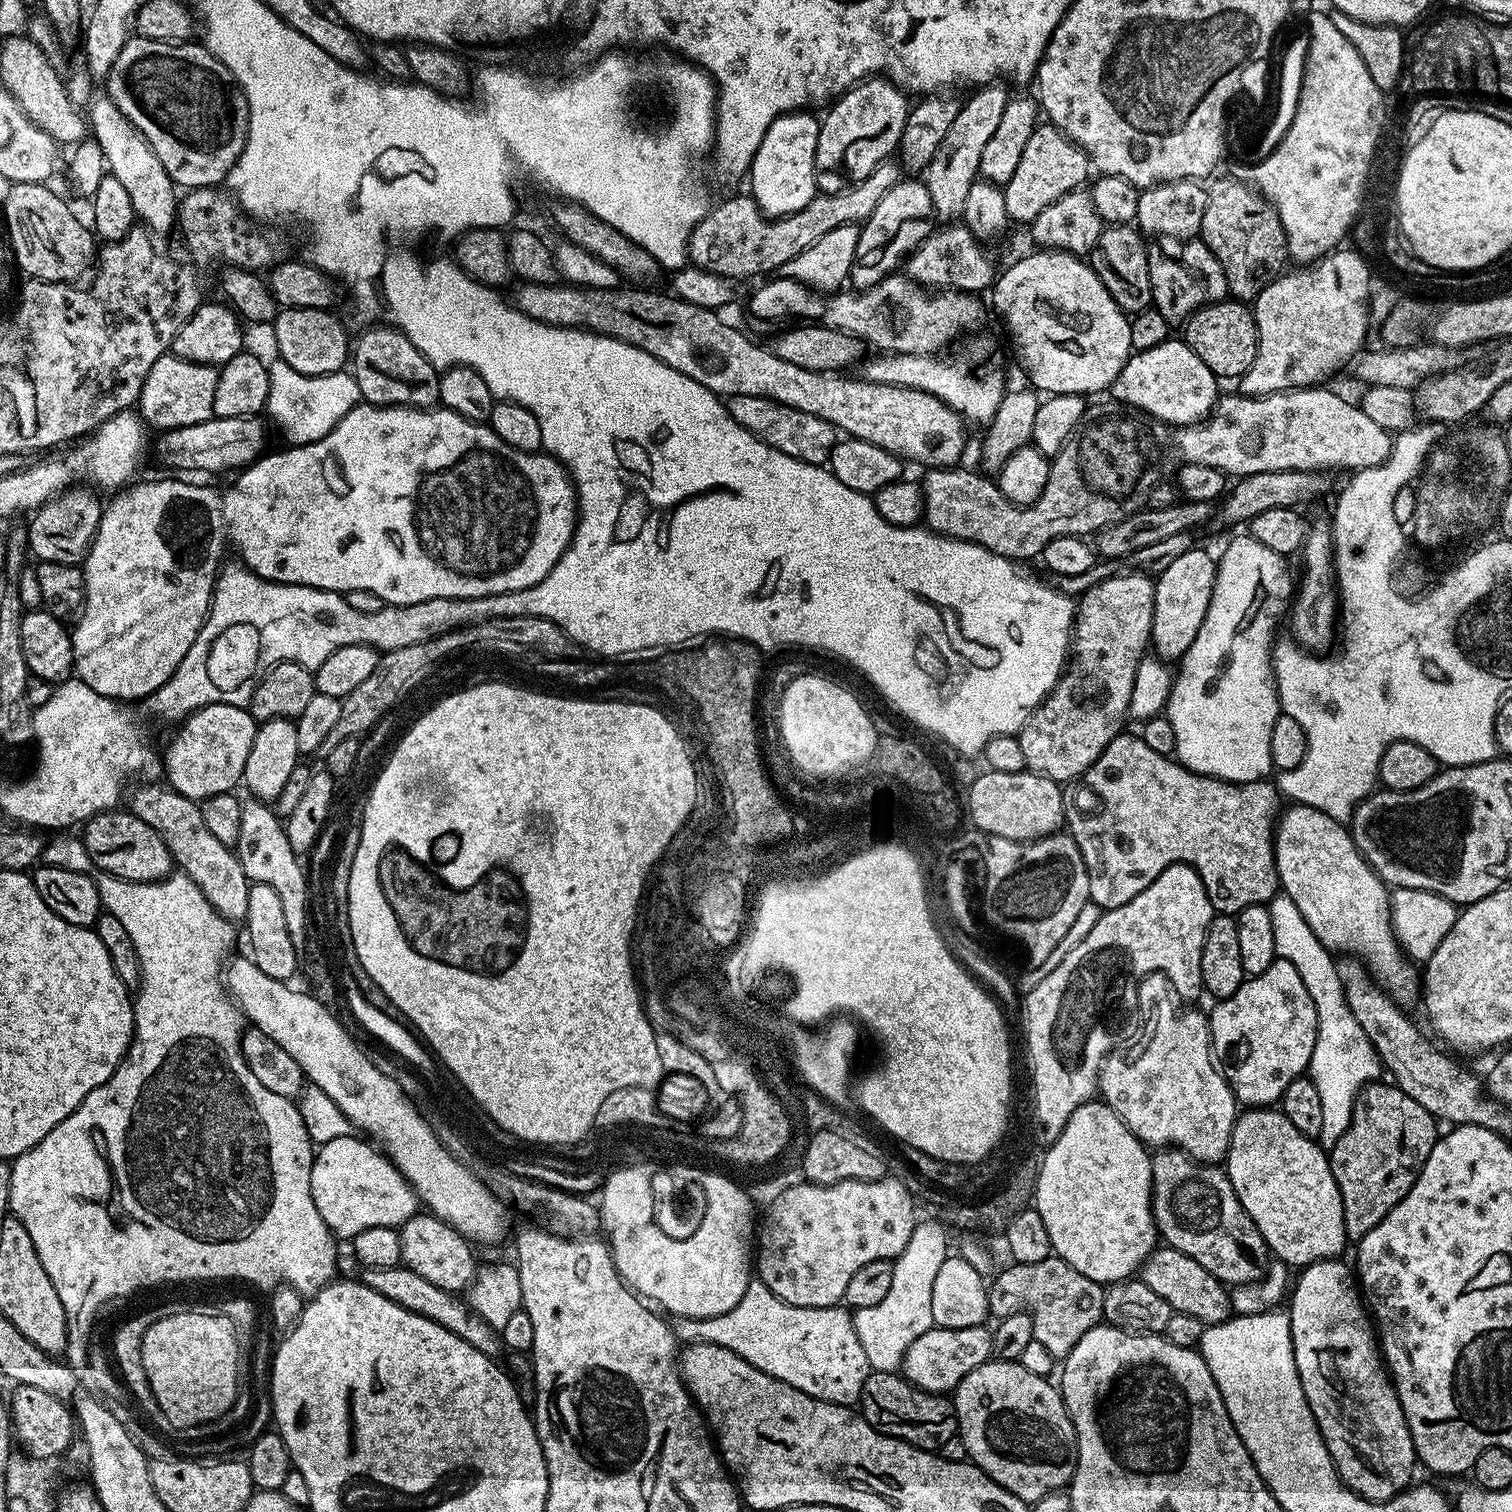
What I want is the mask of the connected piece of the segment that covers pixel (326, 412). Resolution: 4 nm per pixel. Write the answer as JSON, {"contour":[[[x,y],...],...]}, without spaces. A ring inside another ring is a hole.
{"contour":[[[279,358],[272,360],[268,364],[270,394],[266,412],[285,434],[289,445],[310,444],[322,439],[342,417],[361,403],[358,384],[347,371],[308,376],[293,370],[284,360]]]}

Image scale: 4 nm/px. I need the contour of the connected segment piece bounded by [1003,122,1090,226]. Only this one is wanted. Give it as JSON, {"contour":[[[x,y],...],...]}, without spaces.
{"contour":[[[1047,122],[1041,123],[1033,128],[1030,142],[1026,142],[1026,150],[1022,150],[1022,159],[1019,160],[1018,167],[1014,169],[1014,178],[1010,178],[1010,182],[1003,185],[1009,221],[1016,223],[1017,220],[1024,226],[1031,225],[1032,220],[1038,218],[1038,214],[1042,214],[1042,210],[1046,210],[1046,206],[1050,206],[1050,202],[1058,202],[1058,198],[1062,198],[1062,194],[1077,191],[1083,185],[1080,183],[1084,179],[1086,179],[1085,181],[1089,179],[1088,172],[1090,173],[1088,155],[1054,125]]]}

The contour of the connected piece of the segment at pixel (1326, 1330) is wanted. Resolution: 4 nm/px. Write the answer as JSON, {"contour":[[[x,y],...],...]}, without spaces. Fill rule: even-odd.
{"contour":[[[1340,1258],[1335,1260],[1319,1260],[1318,1262],[1307,1265],[1307,1267],[1301,1271],[1304,1273],[1302,1273],[1297,1280],[1295,1277],[1294,1287],[1290,1292],[1290,1303],[1286,1308],[1288,1321],[1290,1322],[1290,1330],[1292,1331],[1294,1362],[1298,1366],[1298,1378],[1302,1382],[1302,1390],[1306,1394],[1306,1402],[1314,1414],[1316,1425],[1320,1427],[1320,1433],[1326,1442],[1326,1450],[1332,1455],[1332,1464],[1336,1467],[1336,1473],[1340,1475],[1344,1485],[1346,1485],[1351,1492],[1357,1492],[1359,1496],[1367,1500],[1386,1501],[1397,1496],[1397,1494],[1404,1491],[1405,1488],[1413,1483],[1412,1471],[1418,1468],[1418,1461],[1416,1458],[1416,1451],[1414,1450],[1414,1442],[1410,1438],[1408,1423],[1406,1422],[1404,1411],[1400,1405],[1400,1399],[1396,1393],[1396,1385],[1392,1382],[1392,1377],[1386,1367],[1386,1361],[1380,1351],[1378,1336],[1374,1331],[1373,1321],[1366,1311],[1365,1301],[1358,1291],[1357,1277],[1354,1275],[1353,1269],[1349,1267],[1349,1265],[1347,1268],[1342,1261],[1343,1259]]]}

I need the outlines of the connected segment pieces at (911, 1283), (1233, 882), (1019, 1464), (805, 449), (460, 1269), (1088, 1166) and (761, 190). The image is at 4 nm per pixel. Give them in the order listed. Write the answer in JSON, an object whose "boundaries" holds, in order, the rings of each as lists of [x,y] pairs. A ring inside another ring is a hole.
{"boundaries":[[[[921,1219],[914,1226],[914,1234],[910,1234],[910,1242],[906,1242],[906,1250],[902,1250],[902,1254],[897,1256],[894,1261],[894,1279],[886,1298],[882,1298],[882,1302],[878,1302],[878,1306],[855,1309],[852,1317],[854,1330],[858,1330],[858,1342],[862,1342],[862,1350],[866,1350],[866,1362],[873,1372],[896,1372],[901,1367],[907,1348],[934,1326],[932,1323],[934,1318],[934,1277],[938,1275],[942,1262],[946,1262],[946,1258],[950,1254],[949,1229],[939,1219],[936,1220]]],[[[1121,734],[1113,738],[1100,757],[1071,786],[1063,789],[1064,819],[1086,862],[1088,899],[1101,910],[1130,902],[1146,886],[1175,864],[1189,864],[1202,878],[1216,914],[1235,914],[1246,906],[1268,904],[1281,891],[1276,872],[1274,833],[1282,811],[1282,796],[1267,779],[1231,784],[1184,767],[1171,755],[1150,750],[1143,735]]],[[[992,1358],[987,1363],[971,1370],[970,1373],[962,1378],[954,1391],[954,1403],[956,1406],[958,1435],[966,1446],[971,1463],[975,1464],[977,1468],[981,1468],[994,1482],[998,1482],[998,1486],[1010,1490],[1010,1494],[1014,1494],[1022,1501],[1035,1502],[1041,1500],[1046,1494],[1067,1489],[1071,1485],[1072,1475],[1076,1469],[1076,1459],[1078,1458],[1076,1431],[1074,1430],[1074,1422],[1064,1405],[1064,1397],[1061,1396],[1059,1387],[1051,1379],[1039,1376],[1038,1374],[1030,1374],[1030,1370],[1026,1370],[1024,1365],[1015,1360],[998,1360]]],[[[750,394],[727,397],[726,403],[734,422],[750,430],[750,434],[754,434],[762,442],[782,450],[782,454],[790,458],[821,466],[827,465],[828,455],[838,439],[837,429],[833,428],[830,422],[814,414],[806,414],[802,410],[794,410],[790,406],[774,402],[770,398],[758,398]]],[[[417,1214],[400,1225],[398,1231],[403,1267],[414,1270],[414,1274],[422,1274],[422,1278],[434,1282],[434,1286],[442,1286],[442,1290],[457,1294],[463,1293],[475,1280],[478,1263],[476,1264],[476,1256],[472,1253],[473,1245],[445,1220],[431,1214]]],[[[1099,1099],[1078,1106],[1066,1122],[1062,1134],[1053,1144],[1047,1145],[1048,1153],[1038,1164],[1034,1207],[1046,1222],[1052,1251],[1078,1274],[1086,1274],[1101,1286],[1118,1280],[1135,1277],[1144,1259],[1158,1244],[1156,1220],[1152,1217],[1152,1156],[1149,1149],[1114,1114],[1114,1110]]],[[[808,110],[789,112],[770,122],[770,130],[766,130],[766,138],[762,138],[762,146],[758,146],[758,154],[752,159],[750,195],[769,218],[800,212],[806,202],[818,195],[814,154],[818,150],[821,121],[810,113]]]]}

